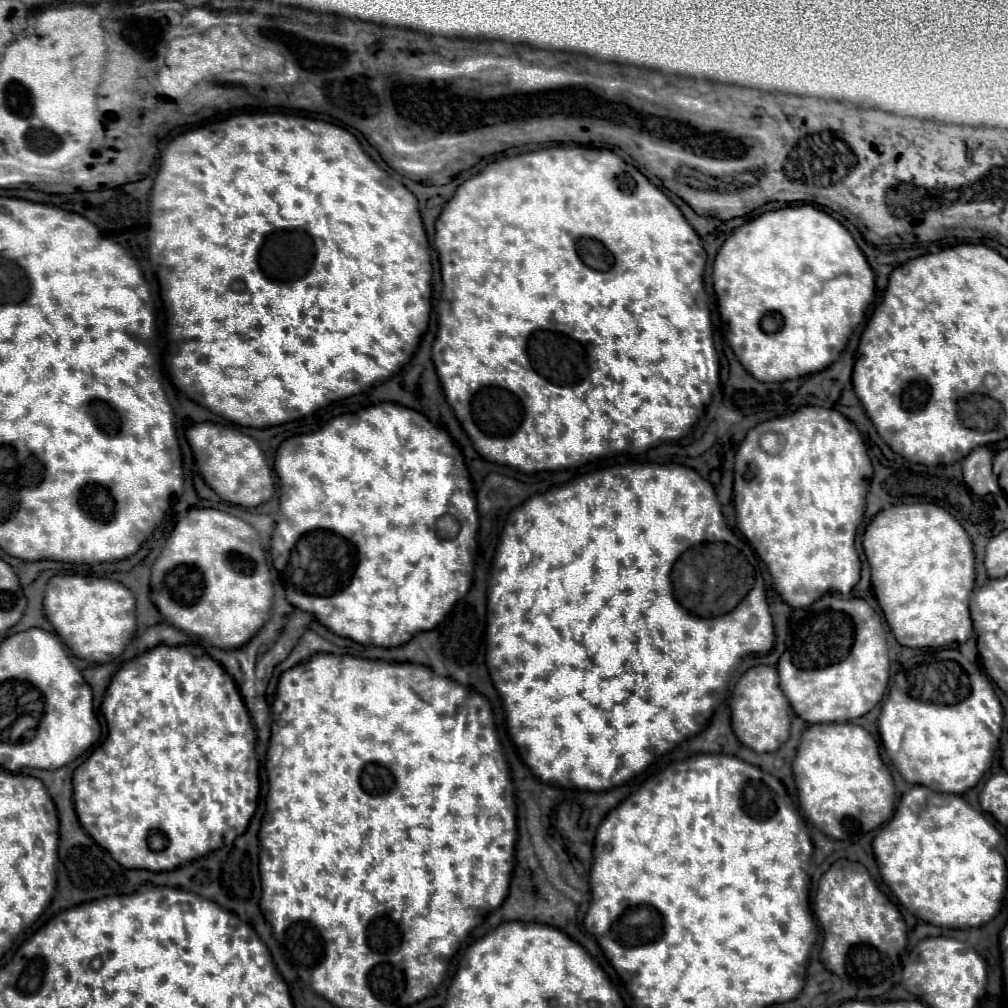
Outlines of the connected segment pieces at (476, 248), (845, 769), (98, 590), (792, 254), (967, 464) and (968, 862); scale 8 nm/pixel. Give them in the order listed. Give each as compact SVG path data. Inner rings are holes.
M575 145L549 147L489 163L483 171L461 183L443 207L435 221L435 245L443 287L441 300L432 296L432 304L438 309L439 331L433 341L431 359L447 403L471 437L477 453L487 461L533 473L573 469L589 457L607 457L623 451L637 455L663 441L681 439L697 423L712 398L712 389L720 384L719 361L703 284L705 251L701 239L661 189L657 189L639 169L623 163L609 149L587 149ZM595 239L613 255L609 269L591 267L597 253L597 247L593 247L597 243Z
M809 725L801 735L801 745L793 761L793 775L803 815L833 839L851 839L869 833L893 813L893 777L879 755L877 741L861 725Z
M55 575L45 587L45 615L73 655L91 663L119 657L135 633L135 597L119 581L87 575Z
M795 205L795 207L783 207L783 209L767 211L767 213L759 215L757 219L753 219L753 221L741 225L739 229L735 229L727 237L723 247L719 249L717 259L713 263L713 286L717 298L723 336L729 341L729 345L733 347L733 353L737 355L741 365L759 381L799 379L799 377L805 377L805 375L811 375L811 373L827 369L831 363L835 363L839 359L841 351L845 349L845 345L849 341L849 335L863 321L865 309L871 305L873 295L875 295L873 271L871 271L865 255L857 247L855 239L851 237L851 233L841 223L837 223L831 215L827 215L821 209L815 209L813 205Z
M979 447L971 451L963 461L963 479L975 495L987 495L999 491L997 479L991 471L993 451L989 447Z
M915 785L903 793L895 815L879 829L873 839L873 853L883 881L909 913L931 925L969 929L991 921L999 911L1007 873L1005 859L997 851L999 839L1001 833L997 827L987 821L983 813L975 811L963 797Z

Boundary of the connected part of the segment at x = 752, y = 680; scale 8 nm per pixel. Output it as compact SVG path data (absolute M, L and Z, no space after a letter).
M771 665L751 667L733 689L731 725L737 739L755 753L777 751L789 739L789 701L779 689L777 669Z

